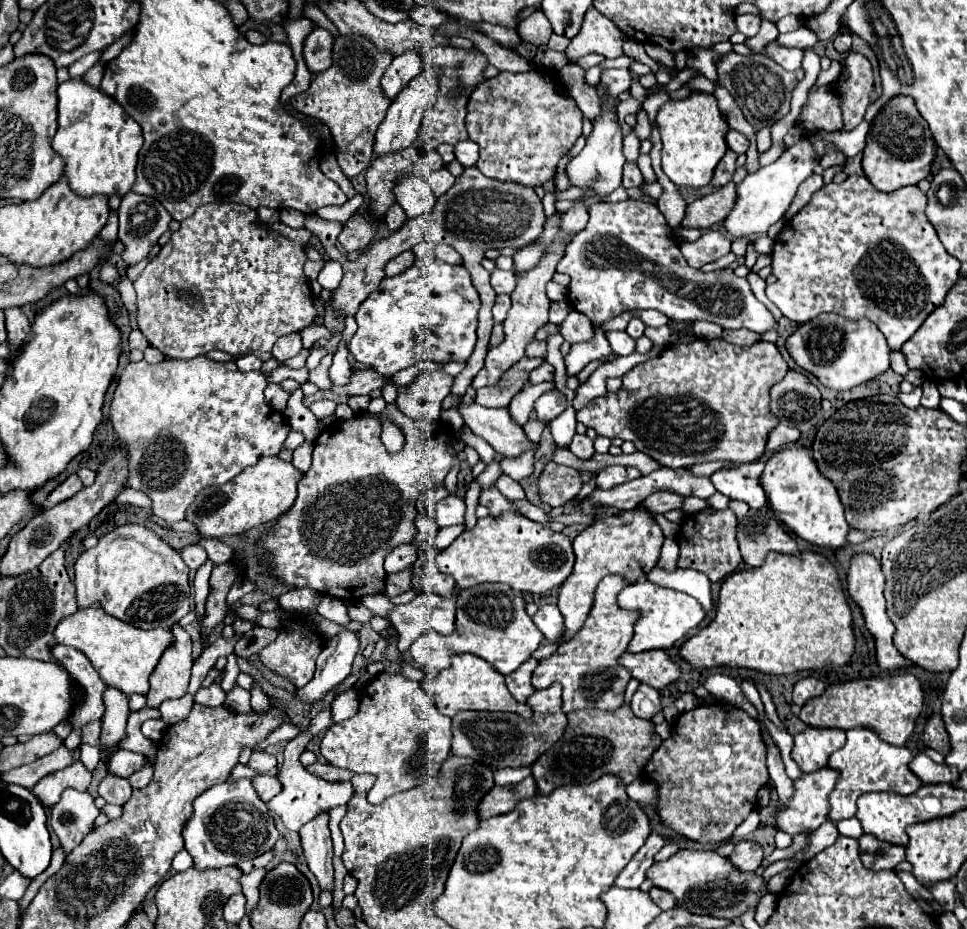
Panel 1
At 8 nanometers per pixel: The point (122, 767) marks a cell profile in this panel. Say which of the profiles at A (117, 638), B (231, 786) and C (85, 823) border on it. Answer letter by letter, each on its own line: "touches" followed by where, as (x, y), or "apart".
A: apart
B: apart
C: apart

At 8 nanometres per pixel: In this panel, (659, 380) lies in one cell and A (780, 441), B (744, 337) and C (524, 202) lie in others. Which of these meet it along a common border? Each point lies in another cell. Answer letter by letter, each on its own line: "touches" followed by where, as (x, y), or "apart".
A: touches (768, 435)
B: touches (738, 345)
C: apart

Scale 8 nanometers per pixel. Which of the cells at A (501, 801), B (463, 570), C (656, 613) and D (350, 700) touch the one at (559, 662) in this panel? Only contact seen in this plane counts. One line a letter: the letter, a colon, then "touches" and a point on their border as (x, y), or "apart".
A: apart
B: apart
C: touches (627, 610)
D: apart

